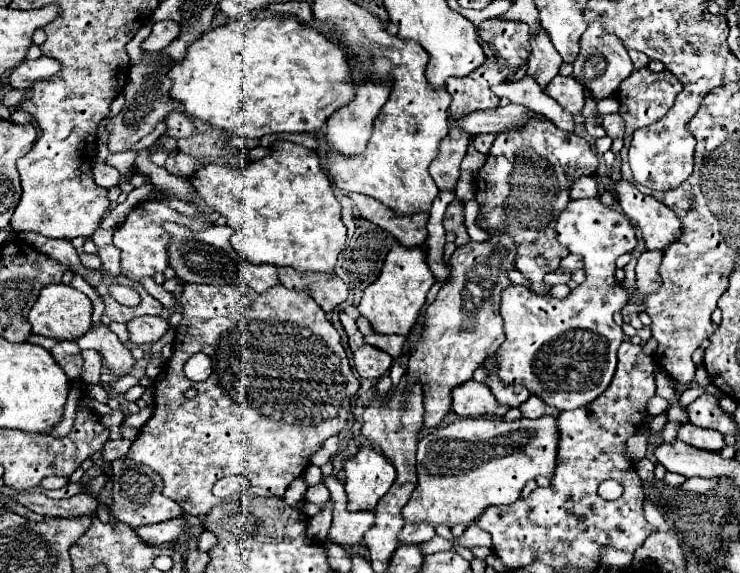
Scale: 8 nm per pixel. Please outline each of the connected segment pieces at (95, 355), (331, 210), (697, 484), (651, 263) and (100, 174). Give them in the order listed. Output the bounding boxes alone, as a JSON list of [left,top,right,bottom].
[[82,351,102,383],[190,141,346,271],[680,479,716,493],[636,251,662,295],[92,161,120,189]]

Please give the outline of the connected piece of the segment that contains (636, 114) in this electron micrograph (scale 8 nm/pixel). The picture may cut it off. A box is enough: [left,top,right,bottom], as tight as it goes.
[616,67,682,129]

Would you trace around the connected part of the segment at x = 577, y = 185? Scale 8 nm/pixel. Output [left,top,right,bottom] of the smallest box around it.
[570,175,598,199]

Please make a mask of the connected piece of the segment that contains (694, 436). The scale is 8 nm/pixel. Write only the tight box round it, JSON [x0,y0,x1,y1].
[678,421,724,451]

